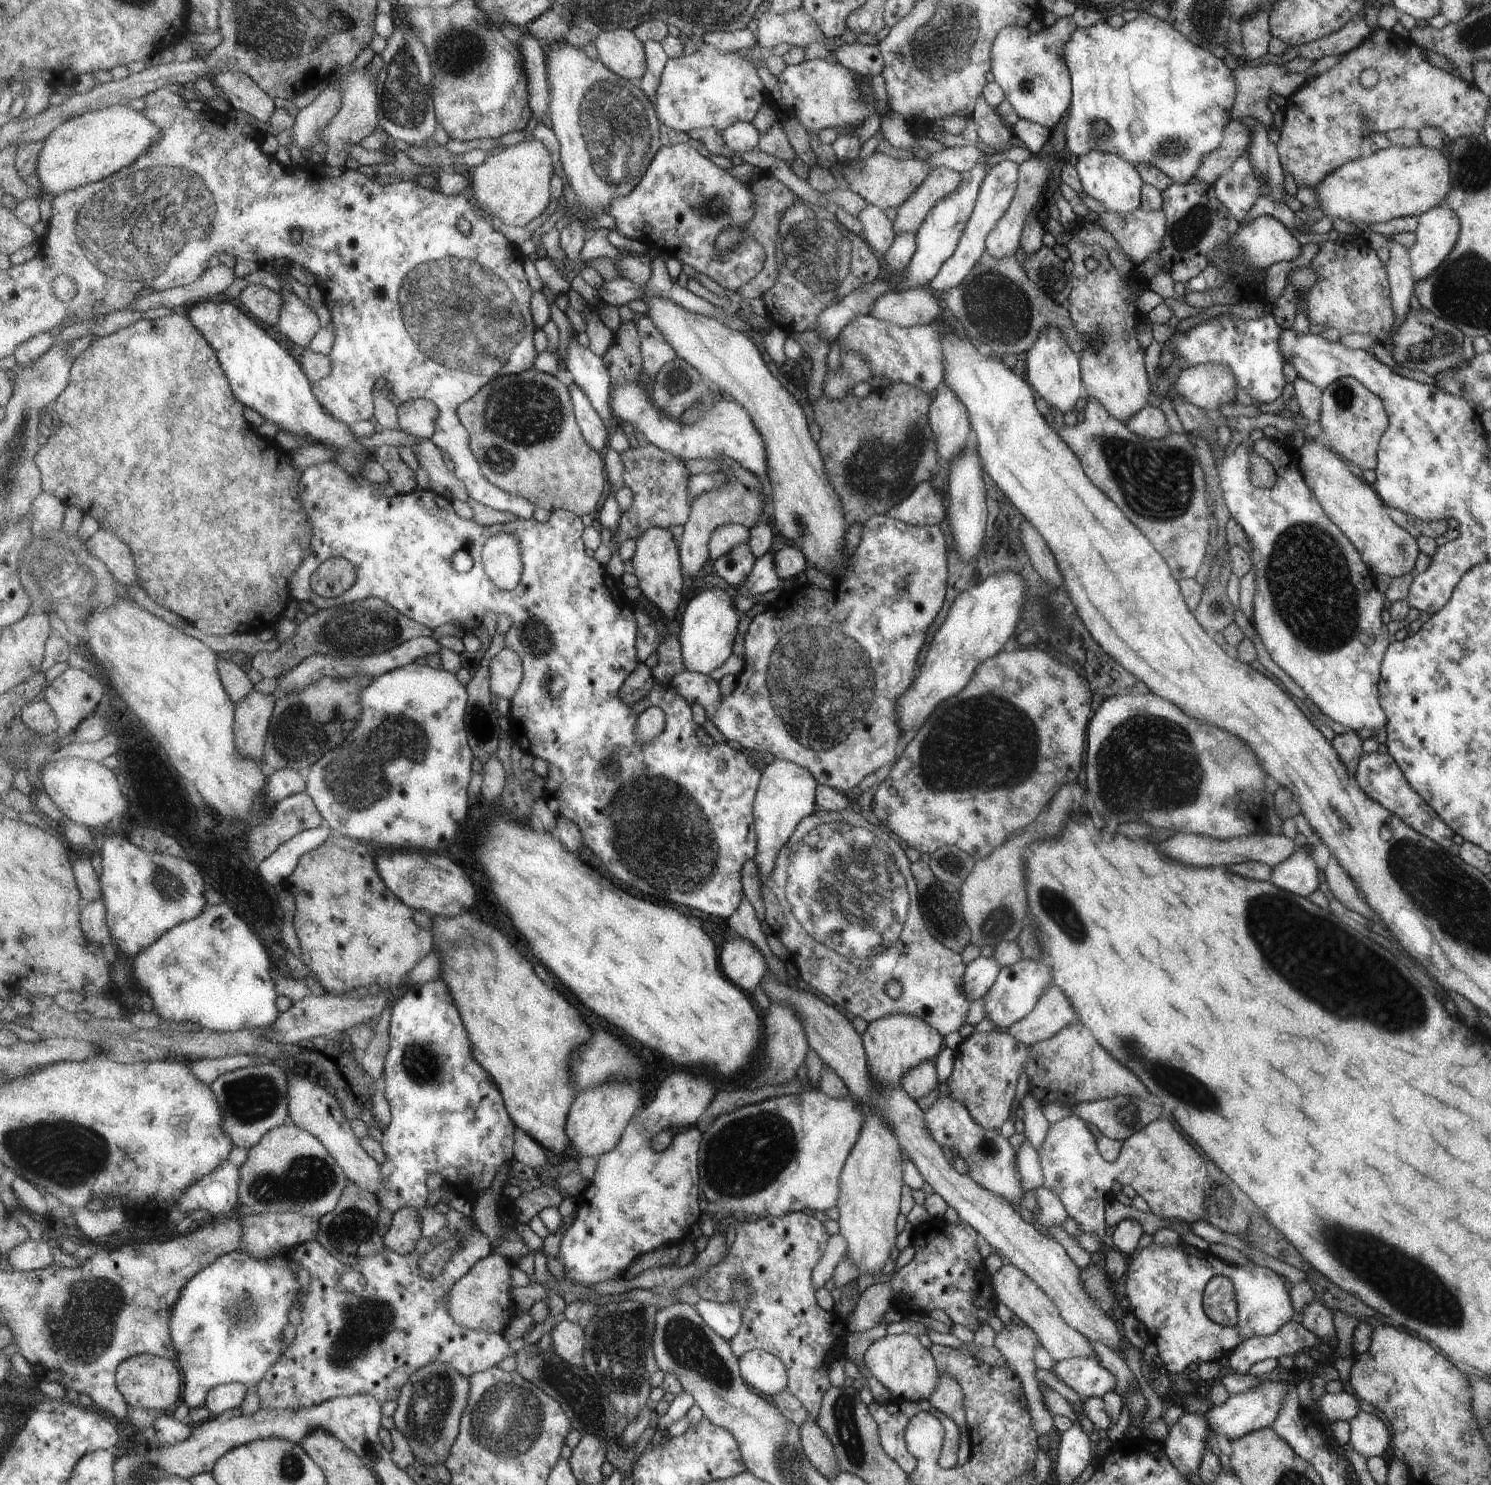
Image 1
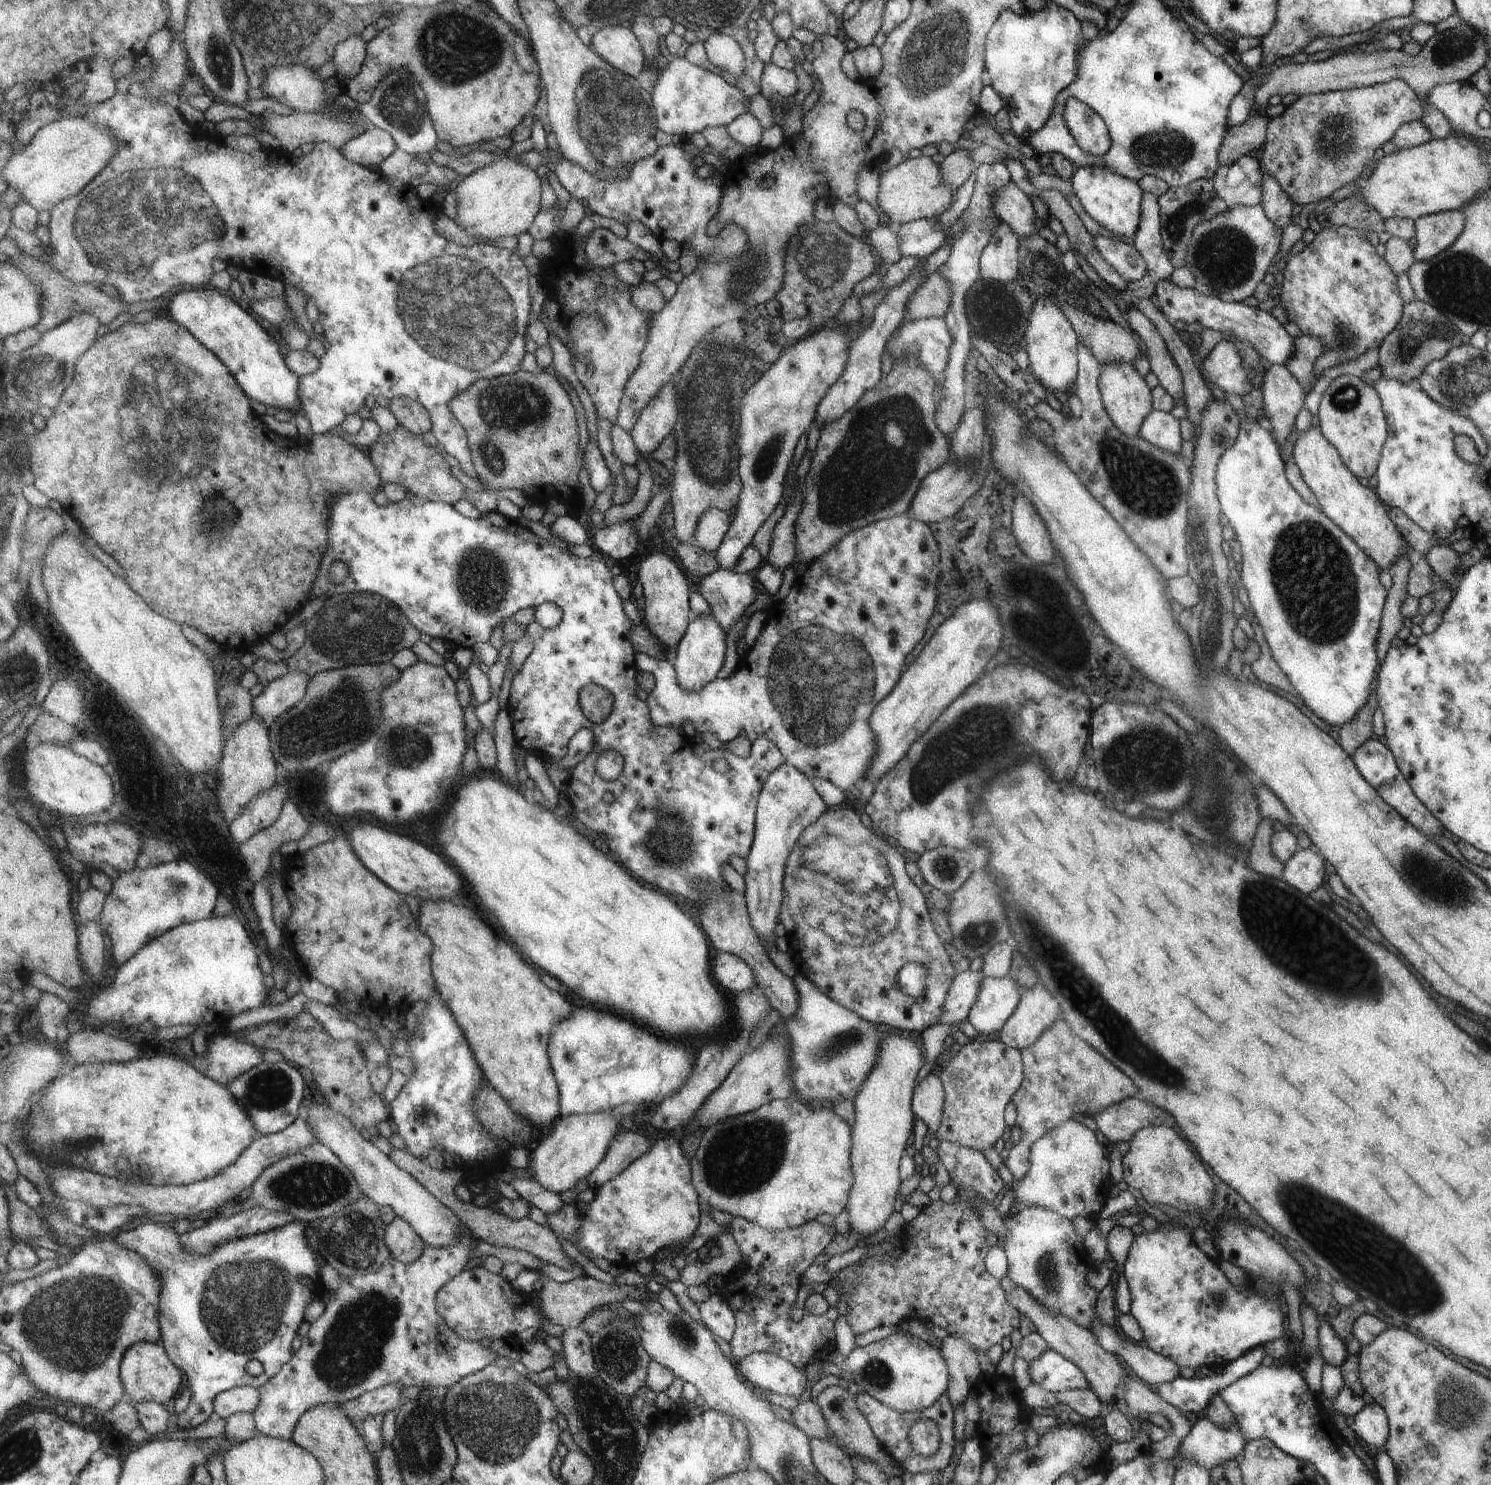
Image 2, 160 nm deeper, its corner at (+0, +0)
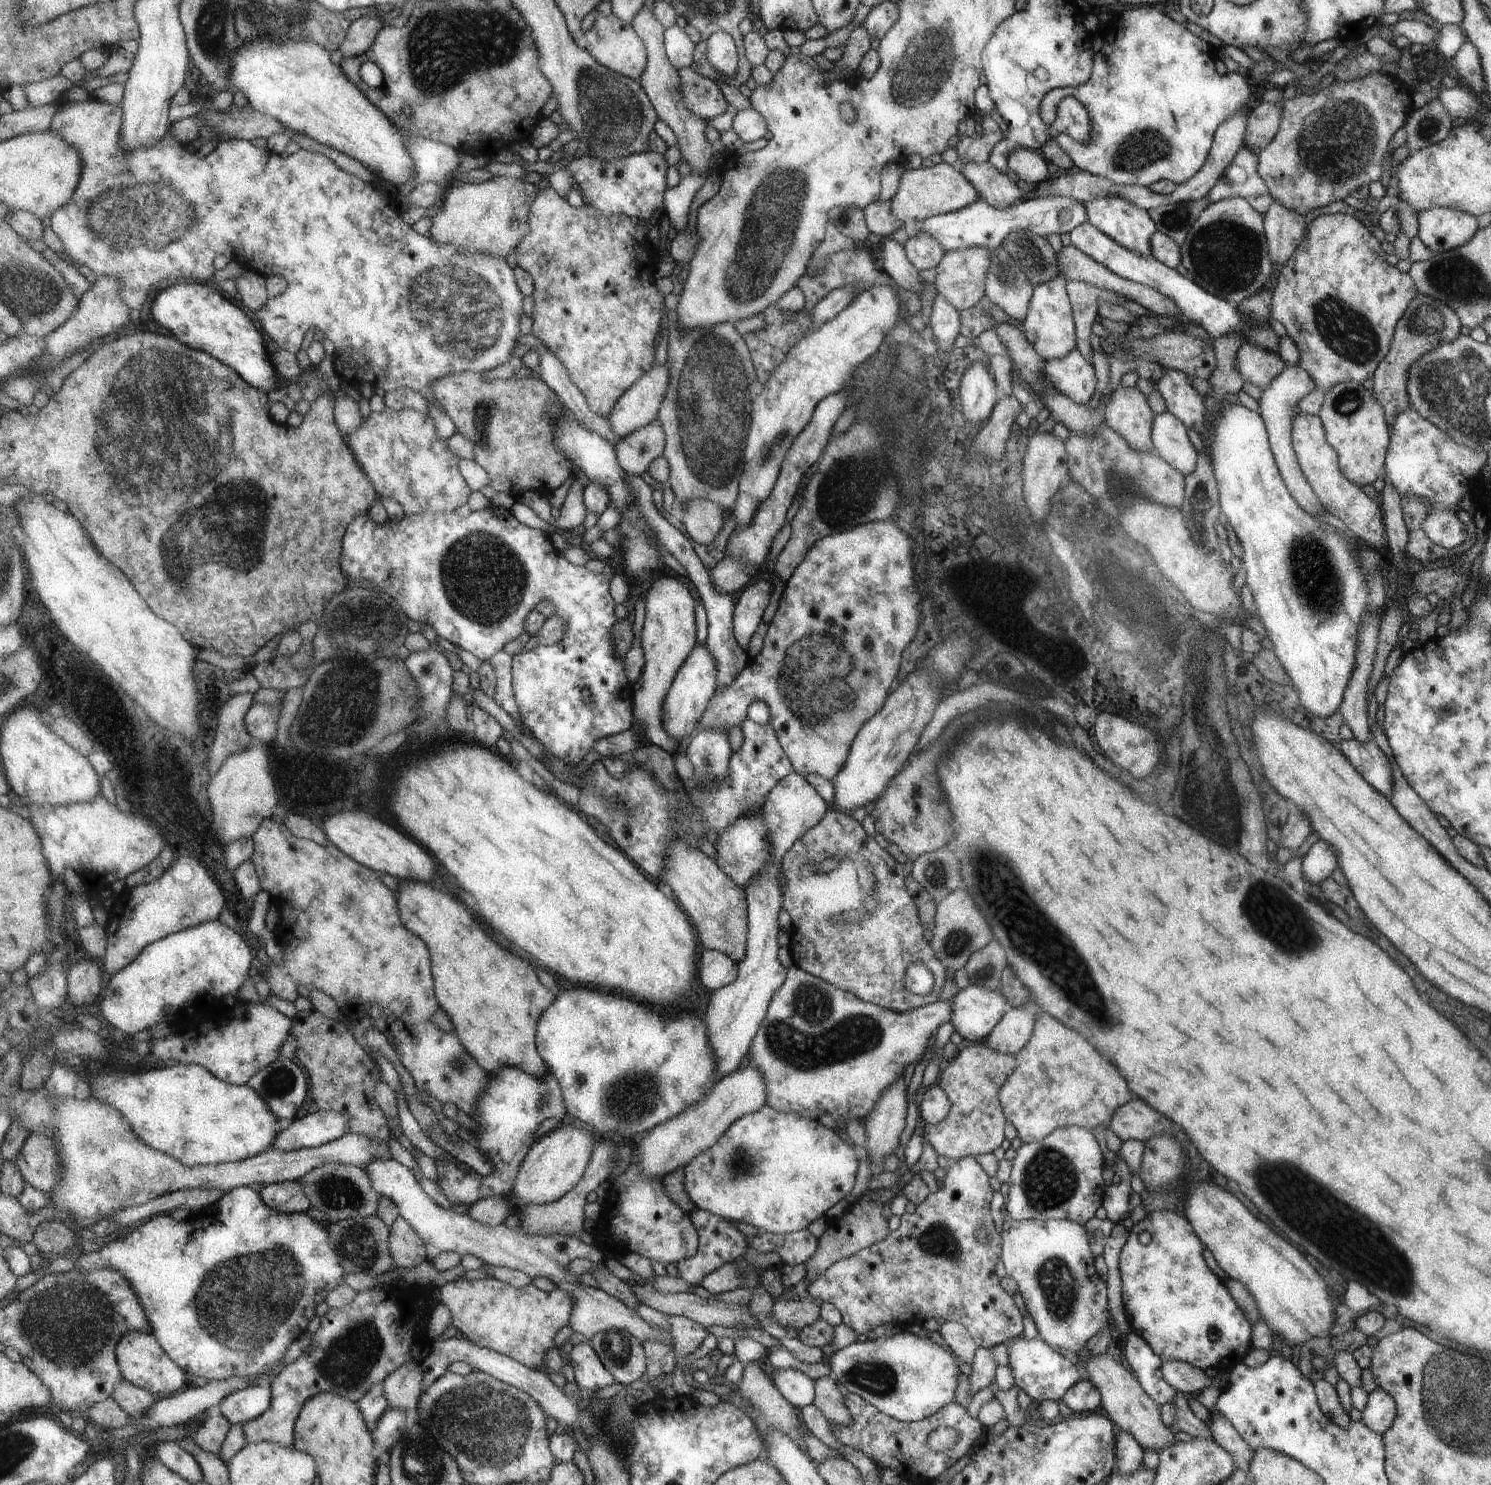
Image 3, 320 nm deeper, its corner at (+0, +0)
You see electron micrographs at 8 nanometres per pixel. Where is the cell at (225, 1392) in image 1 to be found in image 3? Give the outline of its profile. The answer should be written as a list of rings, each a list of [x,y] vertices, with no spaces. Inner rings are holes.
[[[257,1384],[231,1393],[220,1402],[219,1406],[222,1414],[233,1425],[245,1424],[267,1412],[272,1398],[271,1385]]]

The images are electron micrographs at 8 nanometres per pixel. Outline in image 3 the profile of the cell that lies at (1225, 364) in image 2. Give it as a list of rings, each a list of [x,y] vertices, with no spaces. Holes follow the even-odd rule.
[[[1243,343],[1236,352],[1236,369],[1241,378],[1258,387],[1266,387],[1287,366],[1275,351]]]

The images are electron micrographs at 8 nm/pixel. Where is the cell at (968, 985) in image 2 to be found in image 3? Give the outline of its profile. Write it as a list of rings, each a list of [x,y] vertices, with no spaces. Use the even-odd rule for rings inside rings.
[[[789,965],[786,977],[770,998],[766,1013],[751,1037],[746,1052],[748,1064],[761,1071],[766,1082],[766,1104],[773,1110],[795,1113],[810,1121],[826,1112],[833,1119],[858,1120],[874,1110],[880,1095],[899,1079],[907,1064],[917,1064],[930,1041],[930,1034],[939,1024],[949,1021],[950,1014],[950,1000],[898,1013],[863,1002],[849,991],[842,991],[801,967]]]

